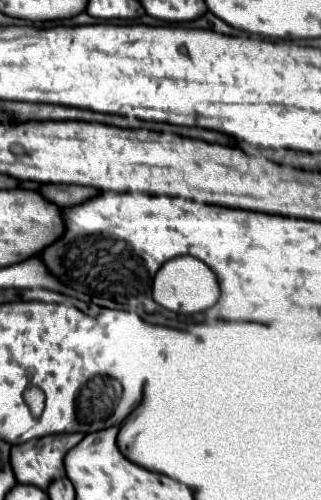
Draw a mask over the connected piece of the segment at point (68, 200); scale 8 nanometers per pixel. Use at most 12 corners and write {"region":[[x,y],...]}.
{"region":[[44,185],[58,207],[74,207],[100,195],[80,185]]}

